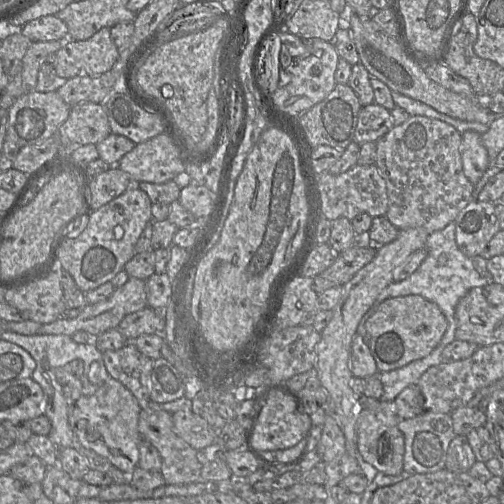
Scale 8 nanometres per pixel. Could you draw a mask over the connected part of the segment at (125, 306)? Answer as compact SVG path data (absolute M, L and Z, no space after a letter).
M135 277L129 280L105 300L95 304L87 304L83 311L73 319L57 319L52 323L42 324L38 329L41 335L68 335L72 336L76 332L84 331L93 336L98 336L109 329L118 328L123 318L131 313L143 310L147 305L146 281Z

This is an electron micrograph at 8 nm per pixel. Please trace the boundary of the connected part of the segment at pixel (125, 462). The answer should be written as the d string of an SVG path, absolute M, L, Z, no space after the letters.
M110 376L93 395L82 395L71 405L68 421L82 446L106 458L124 474L131 475L138 466L139 445L143 440L138 430L140 411L134 395Z

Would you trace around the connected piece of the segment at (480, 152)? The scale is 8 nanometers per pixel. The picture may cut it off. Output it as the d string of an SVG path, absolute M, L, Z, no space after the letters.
M475 131L463 133L460 153L464 174L470 183L475 186L484 172L491 166L487 149L482 143L481 134Z

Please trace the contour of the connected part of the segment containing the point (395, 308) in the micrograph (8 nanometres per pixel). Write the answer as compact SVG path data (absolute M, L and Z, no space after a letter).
M419 295L384 300L365 323L368 348L379 372L395 370L426 357L439 344L447 327L448 322L440 308Z

